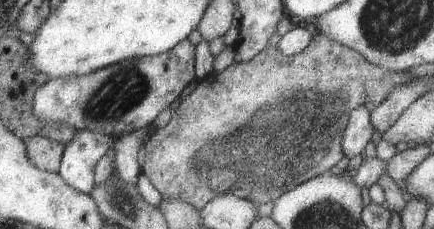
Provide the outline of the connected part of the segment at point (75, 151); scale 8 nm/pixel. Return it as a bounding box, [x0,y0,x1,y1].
[60,129,115,194]

